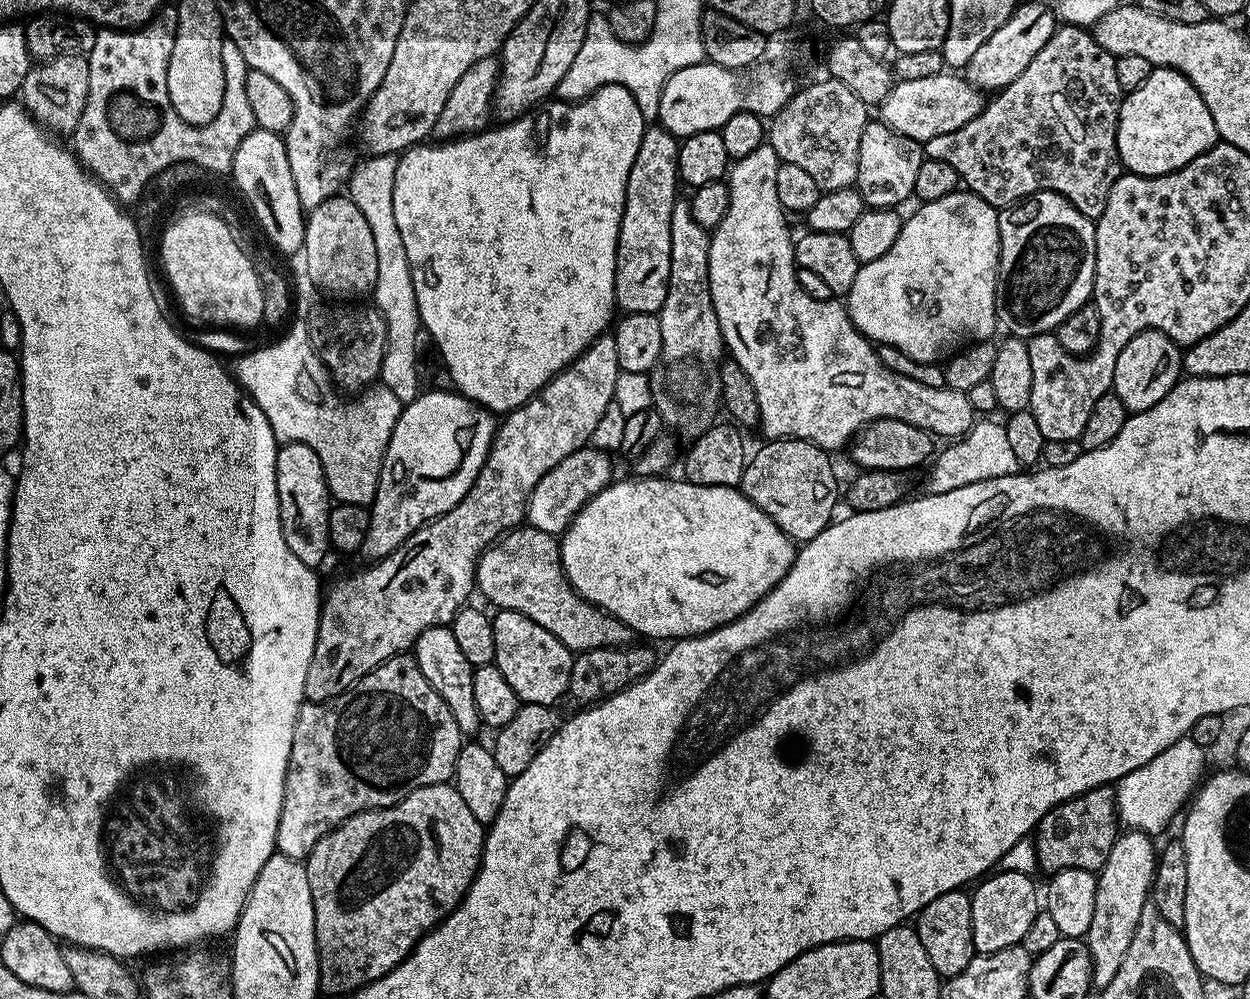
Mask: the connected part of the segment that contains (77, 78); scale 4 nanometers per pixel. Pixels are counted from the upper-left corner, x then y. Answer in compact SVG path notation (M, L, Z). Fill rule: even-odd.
M71 52L55 56L52 60L33 63L32 69L26 74L26 82L22 82L18 100L27 112L32 113L32 119L41 128L57 137L68 138L75 132L82 118L82 110L86 110L86 94L89 90L88 57Z

